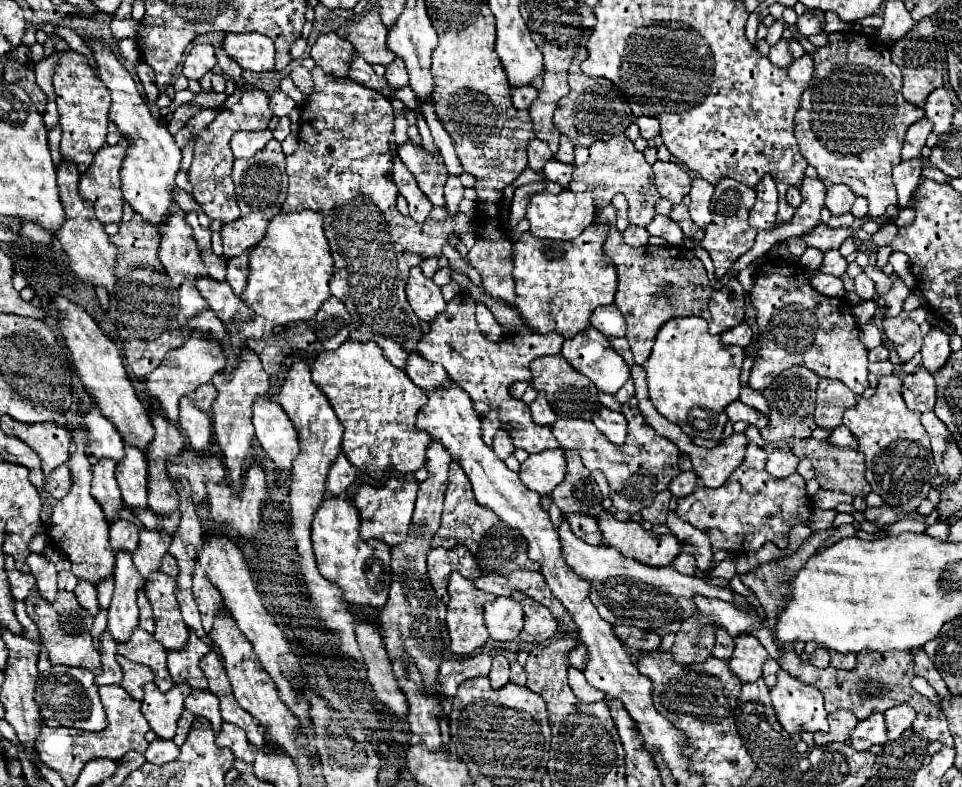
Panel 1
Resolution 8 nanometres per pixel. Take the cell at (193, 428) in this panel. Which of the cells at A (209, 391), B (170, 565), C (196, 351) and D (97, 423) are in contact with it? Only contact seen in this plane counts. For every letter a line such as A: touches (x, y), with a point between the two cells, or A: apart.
A: touches (198, 407)
B: apart
C: touches (178, 406)
D: apart

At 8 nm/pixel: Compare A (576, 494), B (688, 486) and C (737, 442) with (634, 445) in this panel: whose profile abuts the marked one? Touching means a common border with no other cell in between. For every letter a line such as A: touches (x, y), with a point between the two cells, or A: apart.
A: touches (580, 458)
B: touches (672, 479)
C: touches (654, 427)

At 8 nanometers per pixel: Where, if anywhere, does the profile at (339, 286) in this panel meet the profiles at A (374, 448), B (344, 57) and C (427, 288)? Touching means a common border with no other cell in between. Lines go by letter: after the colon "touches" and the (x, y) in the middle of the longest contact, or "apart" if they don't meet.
A: touches (381, 349)
B: touches (329, 74)
C: touches (421, 271)

